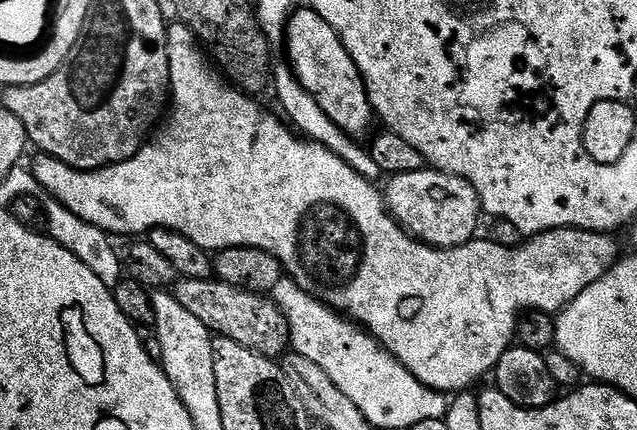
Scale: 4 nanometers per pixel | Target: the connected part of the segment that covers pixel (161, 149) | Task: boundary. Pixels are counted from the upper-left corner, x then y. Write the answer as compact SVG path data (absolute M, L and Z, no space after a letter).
M174 22L167 27L166 53L168 54L170 100L172 103L169 105L168 115L165 117L164 123L153 133L152 139L142 145L136 155L119 164L113 164L107 168L97 168L95 172L81 172L56 158L38 154L35 155L34 164L32 163L32 171L36 182L40 182L40 186L44 186L44 190L55 196L64 207L72 210L72 214L76 214L76 218L84 218L84 222L109 232L111 237L114 238L119 238L118 236L138 238L141 237L138 236L141 232L146 234L155 228L171 228L173 232L178 232L184 238L196 242L196 246L200 246L211 254L222 252L226 248L255 248L272 254L282 263L283 273L289 279L294 280L296 286L300 286L300 290L312 294L321 304L328 305L335 312L345 314L354 323L361 324L420 383L433 388L435 392L457 394L473 389L475 387L473 384L481 376L489 377L493 373L502 355L515 343L519 316L531 310L551 314L561 312L577 296L584 294L584 290L588 290L588 286L592 286L592 282L599 280L620 259L618 244L614 241L615 237L613 235L602 230L585 232L579 228L557 228L551 232L541 232L539 236L529 237L516 248L505 248L502 245L497 245L490 238L484 238L484 240L475 238L455 248L433 248L430 244L424 244L421 240L414 239L410 233L403 230L395 222L394 217L390 215L389 208L386 206L385 195L380 191L377 183L356 174L356 170L352 170L346 162L336 158L327 148L314 143L313 140L295 134L281 119L278 121L272 113L265 112L258 105L259 101L255 97L238 91L233 84L223 79L217 67L208 59L207 53L200 47L197 38L194 37L194 32L187 24Z

